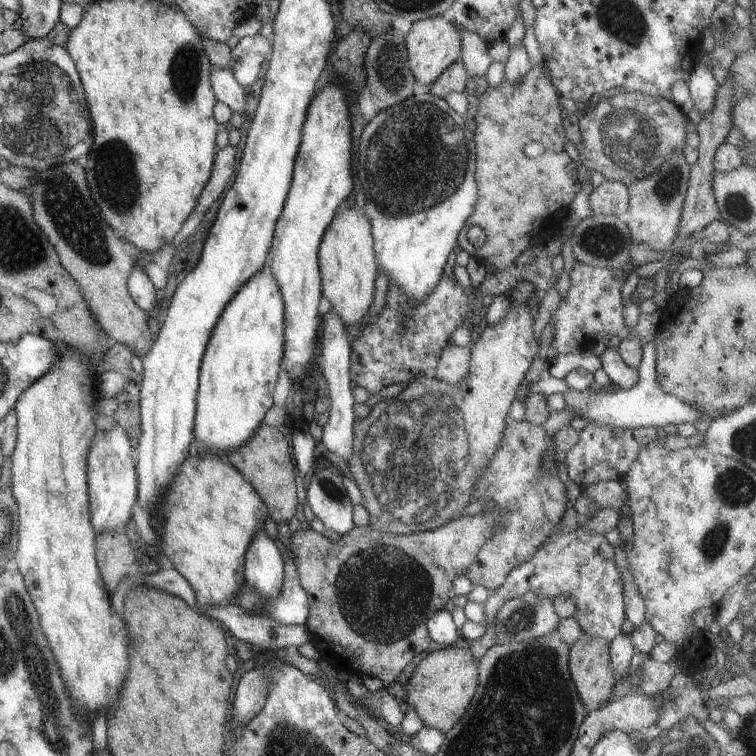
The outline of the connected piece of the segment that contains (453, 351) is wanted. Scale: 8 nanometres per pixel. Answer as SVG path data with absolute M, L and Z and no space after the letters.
M446 345L441 354L437 367L431 375L443 384L457 384L469 372L470 348L468 346Z

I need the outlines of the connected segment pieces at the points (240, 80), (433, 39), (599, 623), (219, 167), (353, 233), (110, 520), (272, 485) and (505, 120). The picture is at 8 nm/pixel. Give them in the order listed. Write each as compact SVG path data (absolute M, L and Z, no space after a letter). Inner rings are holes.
M259 33L241 38L230 50L233 60L230 72L237 84L245 87L256 81L261 64L270 57L271 50L269 38L264 38Z
M442 15L412 22L409 32L405 35L405 49L408 55L408 66L415 82L431 86L433 80L448 68L461 55L461 34L455 23L445 20Z
M559 524L551 528L549 536L543 540L535 552L525 558L521 564L513 566L505 576L503 584L497 586L489 594L483 604L485 622L475 624L466 620L461 626L461 634L467 642L477 640L484 634L494 620L500 606L507 600L515 599L525 592L533 592L539 598L553 600L561 594L575 600L573 620L578 624L582 634L591 638L601 638L609 644L620 634L623 619L625 619L625 600L623 600L623 582L619 570L615 566L615 550L607 543L604 536L591 532L582 525L577 525L573 532L562 532Z
M227 145L215 154L209 180L207 180L205 188L201 190L201 196L195 204L195 212L206 212L209 206L221 196L221 192L225 190L225 185L233 174L235 152L236 148L233 150L233 146Z
M345 208L333 216L318 249L318 264L322 296L329 302L331 310L341 318L341 324L356 327L367 314L374 299L374 281L377 265L372 250L369 220L361 209Z
M117 422L109 429L95 430L95 435L89 442L85 458L85 474L89 519L94 533L101 530L123 532L125 524L132 518L131 506L137 497L137 486L130 449L132 449L131 442Z
M261 423L247 444L239 446L237 450L229 452L225 457L225 460L253 486L259 498L265 502L269 518L276 525L288 524L289 520L295 516L297 490L295 465L291 462L292 453L286 431Z
M541 60L531 65L529 72L517 82L509 84L505 78L495 86L489 86L484 93L477 98L477 107L473 116L475 130L473 142L475 144L475 173L474 180L477 188L477 202L473 206L473 212L465 220L465 224L459 230L456 245L467 252L470 257L479 262L487 260L495 268L509 266L529 244L531 240L547 228L547 224L553 218L553 212L557 208L568 208L575 196L575 182L577 182L577 168L575 162L569 158L564 150L567 142L565 130L561 125L561 108L558 92L553 87L552 81L545 77L545 67ZM531 142L539 142L543 145L543 154L536 158L529 158L523 153L523 147ZM477 225L485 233L485 242L479 248L475 248L467 240L466 232L470 226Z

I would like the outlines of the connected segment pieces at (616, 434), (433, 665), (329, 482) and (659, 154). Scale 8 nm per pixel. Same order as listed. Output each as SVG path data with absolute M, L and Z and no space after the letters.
M587 421L585 428L578 432L577 443L563 455L569 479L581 488L607 479L621 480L637 457L639 446L629 430L607 428Z
M452 645L422 655L410 678L404 680L402 685L405 691L403 700L415 710L423 727L435 728L445 734L459 720L477 687L477 663L478 660L471 656L468 649L453 648Z
M329 465L315 470L313 476L310 479L306 479L305 488L307 505L309 505L313 515L323 524L324 528L337 532L339 536L343 536L345 532L355 528L352 522L353 504L342 484L342 477L332 472Z
M625 92L599 100L591 112L579 115L581 142L576 149L587 171L600 172L604 181L618 181L625 187L647 178L673 150L688 150L685 113L673 100L653 98L640 92Z

